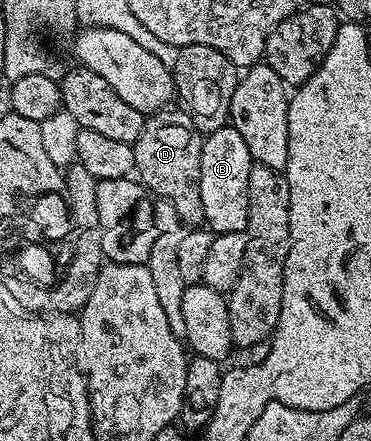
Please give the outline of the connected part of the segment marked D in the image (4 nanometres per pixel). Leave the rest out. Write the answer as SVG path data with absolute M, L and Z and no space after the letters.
M168 107L158 113L149 114L146 117L145 125L142 128L139 139L134 141L133 159L134 167L139 182L159 200L169 200L179 212L179 217L190 223L198 207L200 197L200 151L204 140L201 134L192 123L191 117L185 110Z

